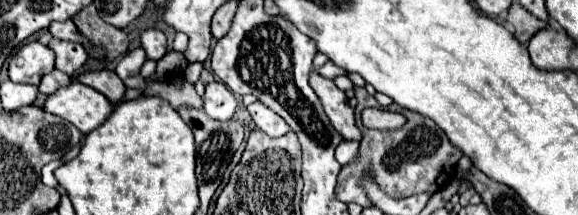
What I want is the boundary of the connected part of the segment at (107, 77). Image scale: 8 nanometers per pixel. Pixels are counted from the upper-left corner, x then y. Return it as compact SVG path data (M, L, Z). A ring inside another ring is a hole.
M98 69L98 71L82 73L78 81L94 87L96 91L102 91L102 95L106 95L112 105L118 105L126 93L126 85L112 69Z

